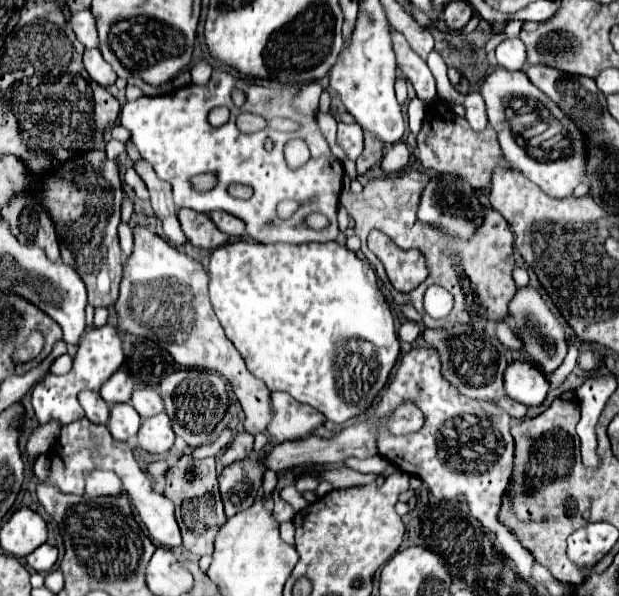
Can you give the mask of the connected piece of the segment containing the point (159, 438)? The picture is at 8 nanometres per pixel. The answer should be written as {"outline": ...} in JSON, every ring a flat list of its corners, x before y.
{"outline":[[164,412,152,418,144,418,138,430,138,444,140,448,154,454,162,454,170,450,174,444,174,430,170,426,170,418]]}

